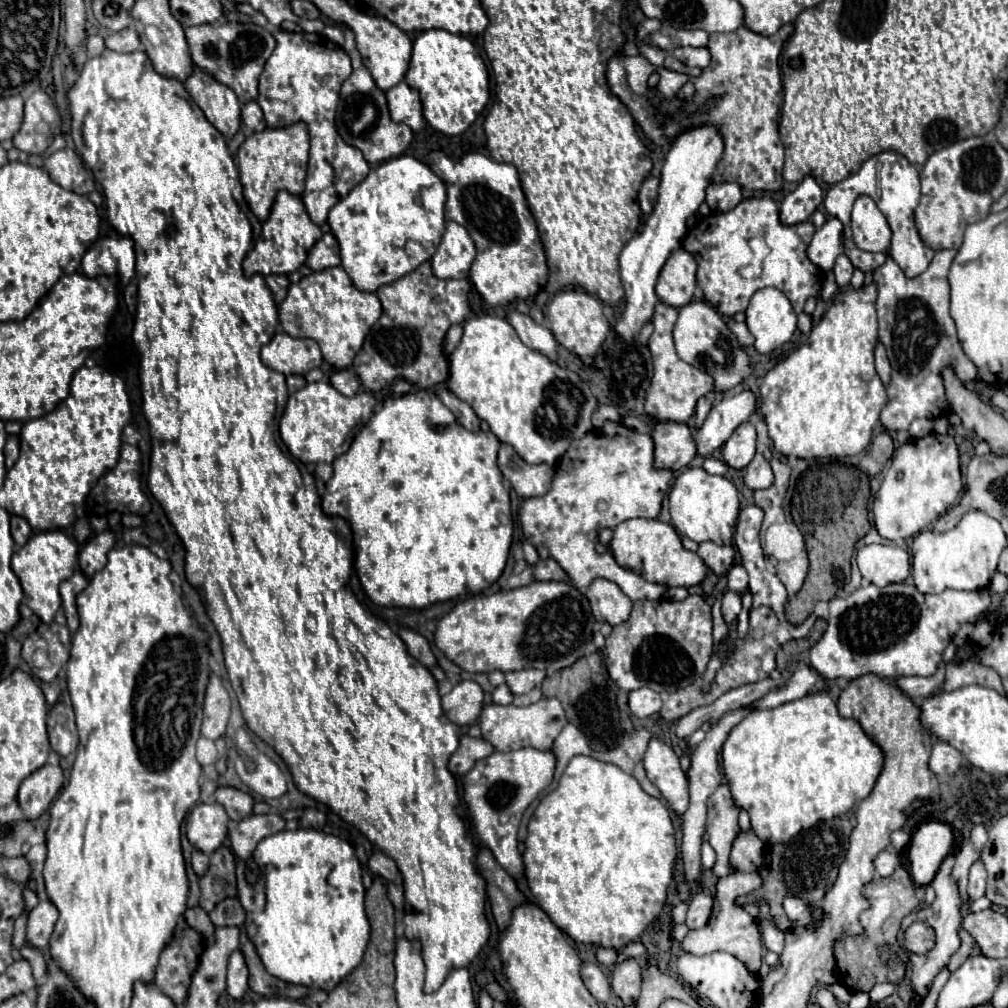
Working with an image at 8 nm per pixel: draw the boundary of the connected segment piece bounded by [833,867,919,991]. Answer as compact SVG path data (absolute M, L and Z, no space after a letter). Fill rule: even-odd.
M897 867L891 877L873 879L865 885L863 895L871 903L871 909L863 915L861 925L863 933L849 935L843 933L839 941L835 941L833 955L837 963L837 981L849 991L871 991L873 985L885 981L901 981L907 967L907 951L901 951L897 941L897 933L905 915L919 907L919 901L913 893L913 881L905 867Z

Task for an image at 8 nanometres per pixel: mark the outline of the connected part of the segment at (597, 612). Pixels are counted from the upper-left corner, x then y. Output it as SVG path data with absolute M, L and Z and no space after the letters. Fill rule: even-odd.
M595 579L585 597L589 599L593 617L599 623L609 623L611 627L625 623L633 609L633 601L625 597L625 593L613 581L607 579Z

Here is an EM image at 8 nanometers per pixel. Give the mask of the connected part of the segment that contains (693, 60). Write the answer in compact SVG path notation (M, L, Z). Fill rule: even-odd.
M677 47L677 49L671 49L671 55L675 55L679 61L683 61L685 65L689 67L707 67L709 61L711 61L711 55L709 55L709 49L705 47Z

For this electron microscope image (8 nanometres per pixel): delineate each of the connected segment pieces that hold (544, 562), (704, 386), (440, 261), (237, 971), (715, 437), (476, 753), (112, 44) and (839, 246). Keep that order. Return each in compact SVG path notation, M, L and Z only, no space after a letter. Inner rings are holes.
M551 557L537 561L537 565L535 565L535 579L537 581L565 581L565 583L569 583L567 573Z
M657 303L655 313L653 313L655 331L647 343L649 353L651 353L651 363L653 363L653 379L651 379L651 387L645 391L645 415L655 417L659 421L687 423L695 413L697 401L709 391L713 391L713 379L711 375L681 361L679 355L675 353L673 335L671 335L675 321L677 321L677 309Z
M455 221L447 223L443 239L431 259L433 273L439 279L461 279L469 275L469 267L475 259L475 245L467 229Z
M233 951L229 955L229 965L227 965L227 993L233 999L241 999L247 991L247 965L243 961L243 955L239 951Z
M749 389L737 395L723 397L719 405L711 407L703 427L693 433L697 453L707 455L719 449L741 423L749 421L755 409L757 409L757 397Z
M463 735L459 741L457 751L451 755L449 759L449 771L457 777L469 773L469 769L473 769L473 765L485 757L489 757L489 753L493 753L493 745L489 745L489 741L485 739L475 739L469 735Z
M127 27L123 31L117 31L117 33L111 33L107 39L105 39L105 45L113 51L119 51L119 53L131 53L131 51L137 51L141 49L141 41L137 37L137 31L133 27Z
M829 217L823 227L819 227L809 243L807 255L809 259L821 267L823 271L829 271L835 263L835 257L843 253L843 241L841 241L841 221L837 217Z

